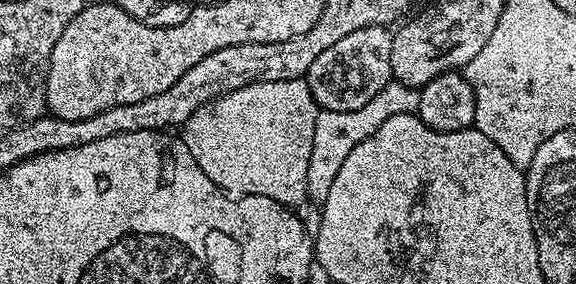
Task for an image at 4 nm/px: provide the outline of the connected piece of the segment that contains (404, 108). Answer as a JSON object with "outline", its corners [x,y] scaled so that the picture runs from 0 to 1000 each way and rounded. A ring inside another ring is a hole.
{"outline":[[[684,285],[672,292],[648,356],[627,370],[627,384],[611,391],[564,391],[554,384],[549,398],[545,444],[543,518],[536,549],[535,595],[535,694],[549,722],[559,722],[564,694],[571,694],[571,665],[578,655],[578,634],[585,623],[585,595],[599,570],[599,553],[613,539],[618,511],[627,511],[634,482],[648,482],[675,412],[691,405],[717,405],[727,384],[727,324],[719,306],[705,306]]]}

